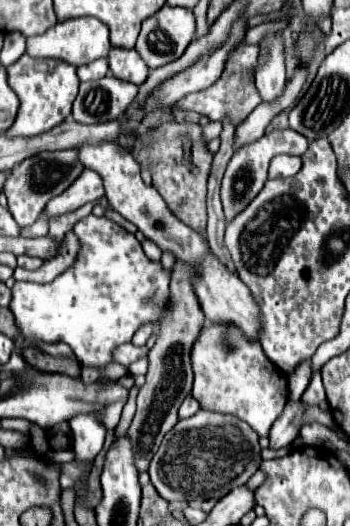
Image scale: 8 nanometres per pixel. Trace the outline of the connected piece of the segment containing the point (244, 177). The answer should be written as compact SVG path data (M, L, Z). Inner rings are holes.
M290 128L288 130L266 132L256 142L236 148L232 160L228 162L224 178L222 178L222 206L224 206L226 220L230 222L236 214L240 214L252 202L252 198L256 198L256 194L262 190L262 186L268 180L268 164L270 164L270 160L274 156L278 156L278 154L302 156L306 152L306 148L308 148L308 140L302 134L298 134L298 132L290 130Z

